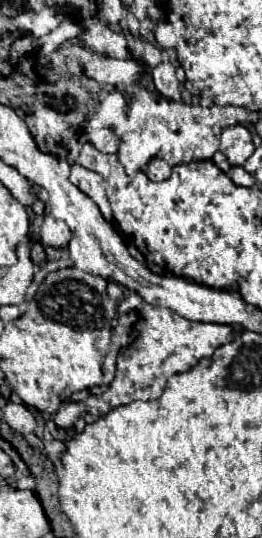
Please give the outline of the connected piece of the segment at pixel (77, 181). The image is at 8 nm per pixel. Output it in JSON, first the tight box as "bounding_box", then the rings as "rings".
{"bounding_box":[70,164,112,222],"rings":[[[72,164],[70,182],[98,204],[102,216],[108,222],[112,220],[112,214],[110,214],[110,208],[108,208],[108,202],[106,202],[106,194],[104,194],[104,182],[102,182],[100,176],[96,176],[94,172],[90,172],[90,170],[86,170],[86,168],[78,166],[78,164]]]}

